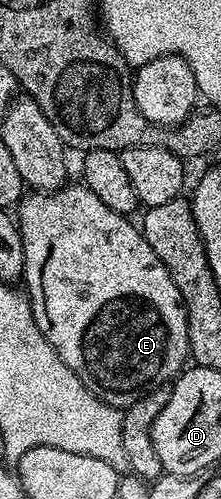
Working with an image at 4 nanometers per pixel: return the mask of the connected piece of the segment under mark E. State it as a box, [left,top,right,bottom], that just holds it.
[19,183,190,411]

